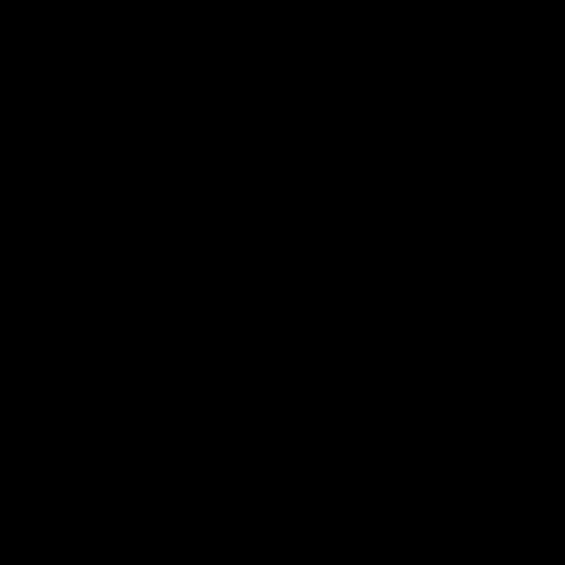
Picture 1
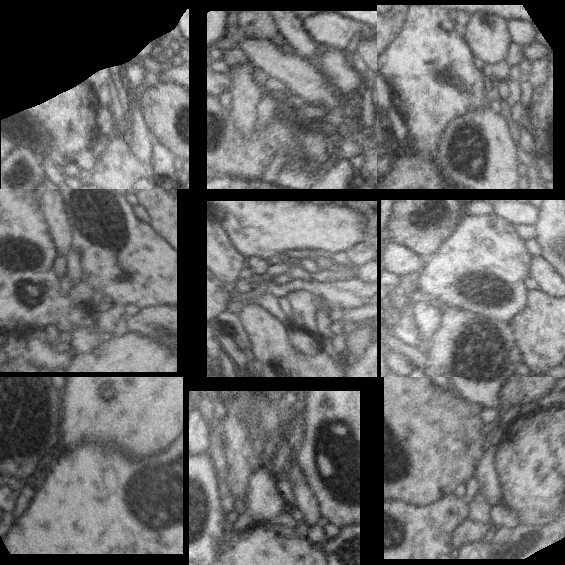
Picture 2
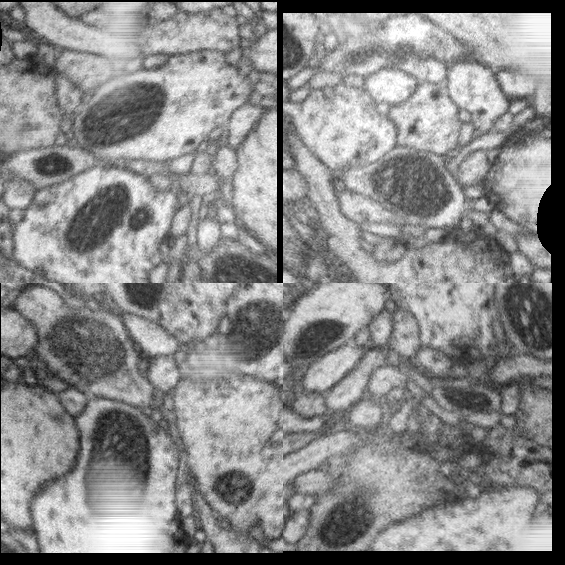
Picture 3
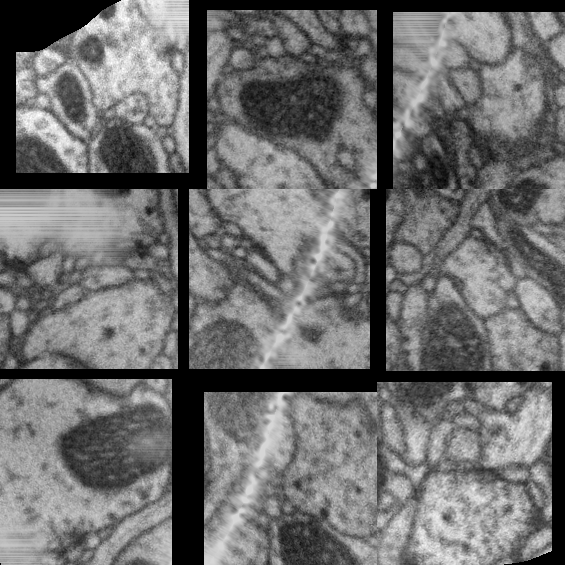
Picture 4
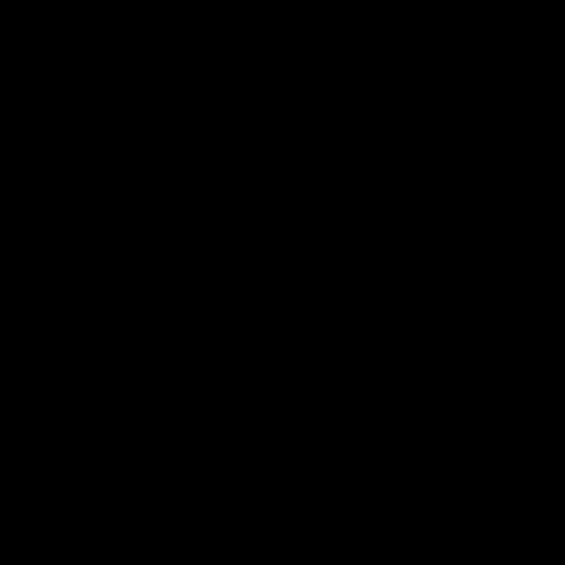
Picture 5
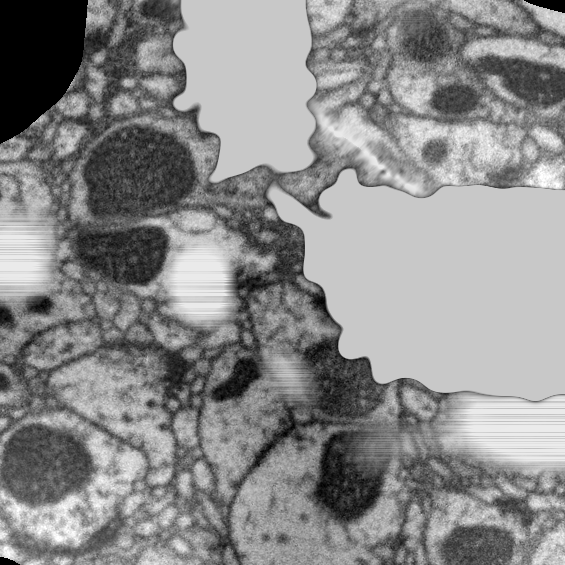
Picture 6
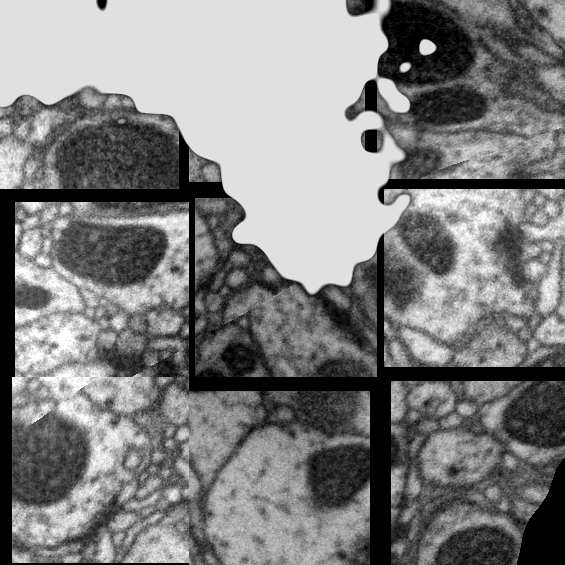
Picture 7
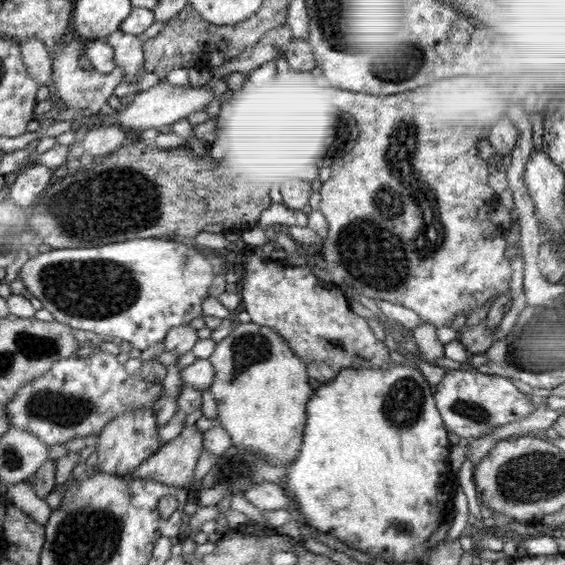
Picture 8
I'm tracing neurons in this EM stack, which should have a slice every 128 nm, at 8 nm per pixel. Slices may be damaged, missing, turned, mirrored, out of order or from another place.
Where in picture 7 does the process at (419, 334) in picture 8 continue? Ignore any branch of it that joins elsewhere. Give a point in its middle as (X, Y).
(434, 400)

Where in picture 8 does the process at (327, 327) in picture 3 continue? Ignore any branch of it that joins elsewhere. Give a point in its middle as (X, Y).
(103, 9)

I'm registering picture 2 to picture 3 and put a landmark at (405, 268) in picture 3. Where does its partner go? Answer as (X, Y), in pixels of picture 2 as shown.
(394, 377)

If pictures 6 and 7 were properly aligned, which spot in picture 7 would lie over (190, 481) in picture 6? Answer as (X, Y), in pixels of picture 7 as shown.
(187, 460)

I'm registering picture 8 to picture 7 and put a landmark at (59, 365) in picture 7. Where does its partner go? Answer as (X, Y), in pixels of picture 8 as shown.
(92, 413)

